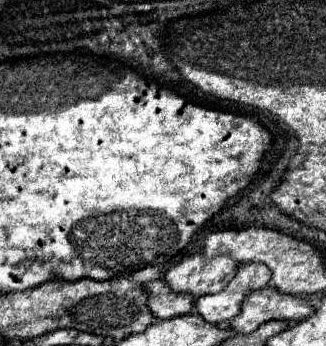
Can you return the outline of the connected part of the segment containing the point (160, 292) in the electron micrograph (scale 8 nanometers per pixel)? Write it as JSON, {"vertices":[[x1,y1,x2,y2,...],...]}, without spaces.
{"vertices":[[162,279,146,283,144,289,148,293,146,305,156,319,172,319,178,315,186,315,194,307,194,297,180,297,180,293,170,293]]}

